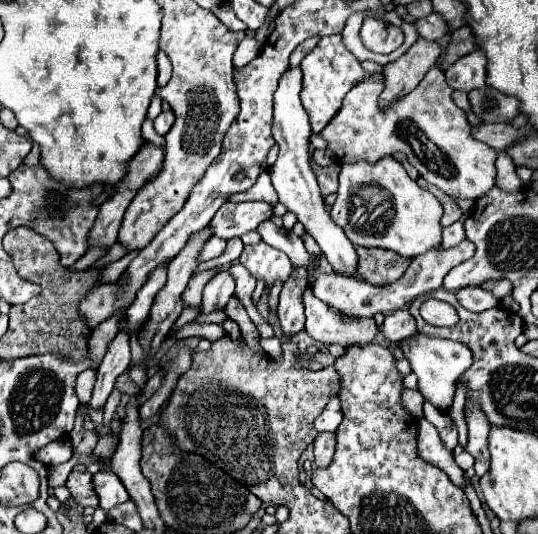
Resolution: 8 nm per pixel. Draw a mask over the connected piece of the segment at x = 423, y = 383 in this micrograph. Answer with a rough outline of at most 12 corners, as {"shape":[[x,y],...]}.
{"shape":[[417,333],[403,353],[421,395],[453,405],[457,379],[473,363],[465,343]]}

